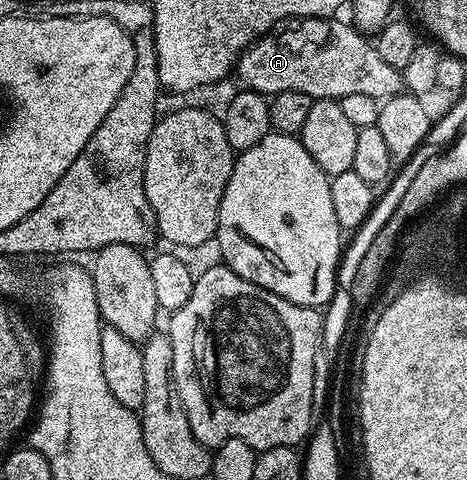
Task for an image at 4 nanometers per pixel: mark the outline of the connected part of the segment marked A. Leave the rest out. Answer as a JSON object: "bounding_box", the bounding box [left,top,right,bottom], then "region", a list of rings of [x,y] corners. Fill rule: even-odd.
{"bounding_box":[236,16,405,102],"region":[[[321,16],[321,17],[297,17],[295,20],[289,20],[287,21],[277,32],[272,32],[269,33],[268,35],[264,36],[260,40],[256,40],[255,43],[251,45],[246,51],[240,55],[239,62],[236,67],[236,74],[237,77],[240,76],[241,80],[245,83],[243,84],[249,91],[253,92],[259,92],[260,95],[263,96],[273,96],[278,93],[284,93],[286,90],[298,90],[299,93],[304,93],[307,96],[311,97],[312,99],[320,99],[320,100],[341,100],[343,96],[346,94],[366,94],[366,98],[374,98],[377,100],[377,102],[383,102],[386,100],[389,100],[391,96],[398,96],[401,95],[405,91],[405,86],[404,86],[404,78],[401,72],[401,69],[395,68],[394,66],[390,66],[390,62],[385,62],[382,58],[382,54],[378,54],[378,50],[376,49],[375,43],[370,42],[369,37],[365,35],[365,33],[361,32],[359,28],[353,26],[347,19],[344,20],[336,20],[340,18],[333,18],[332,16]]]}

